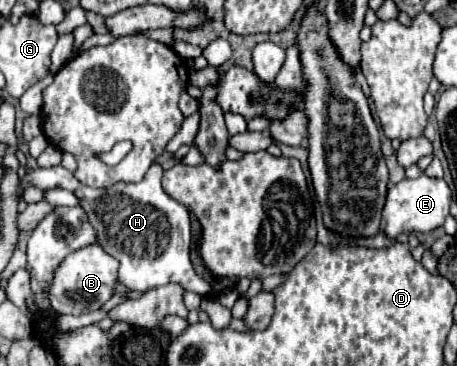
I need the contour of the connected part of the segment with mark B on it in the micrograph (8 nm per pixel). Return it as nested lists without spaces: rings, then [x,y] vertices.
[[[92,244],[78,252],[72,252],[60,264],[60,268],[56,270],[54,280],[52,280],[50,302],[56,312],[78,316],[84,312],[84,306],[86,306],[86,312],[100,310],[116,294],[116,286],[118,286],[118,260],[114,256],[106,254],[106,250],[102,250],[102,246]]]

